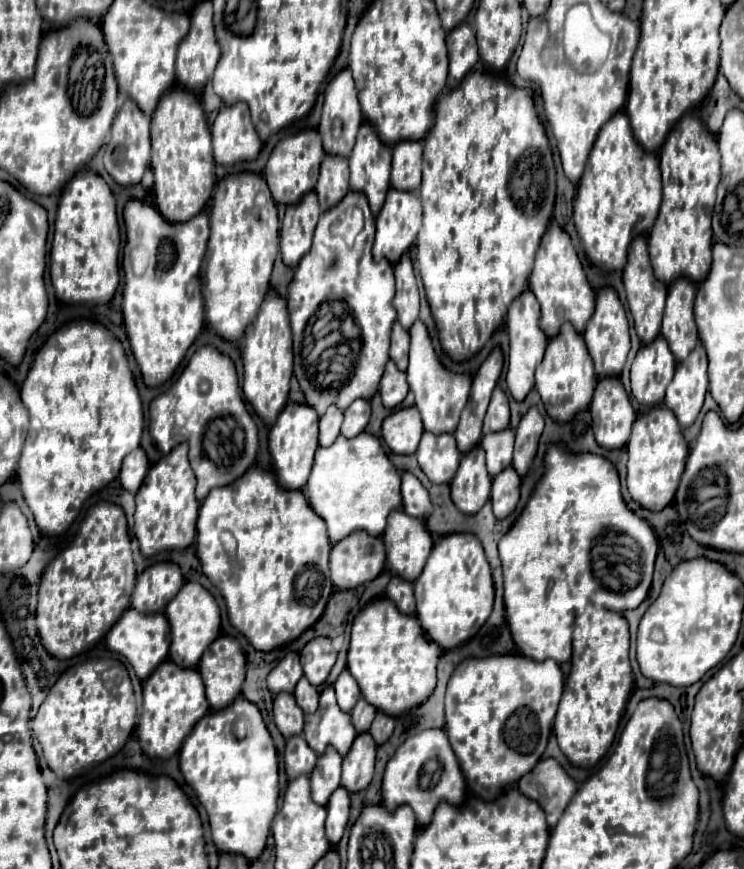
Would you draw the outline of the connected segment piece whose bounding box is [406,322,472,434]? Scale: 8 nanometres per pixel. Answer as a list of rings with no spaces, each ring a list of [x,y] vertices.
[[[416,322],[412,326],[410,338],[412,338],[412,342],[410,342],[410,364],[408,364],[406,374],[408,374],[410,390],[416,396],[416,408],[420,410],[424,430],[432,432],[432,434],[454,434],[454,430],[458,426],[460,412],[468,402],[472,378],[468,374],[452,374],[450,370],[446,370],[438,362],[438,356],[432,348],[430,336],[428,336],[426,326],[422,322]]]

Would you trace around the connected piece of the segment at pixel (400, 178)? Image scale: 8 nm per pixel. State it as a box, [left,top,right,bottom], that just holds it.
[392,142,422,192]

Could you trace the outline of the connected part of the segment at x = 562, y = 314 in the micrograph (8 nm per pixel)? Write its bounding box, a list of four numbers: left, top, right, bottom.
[530,224,596,338]

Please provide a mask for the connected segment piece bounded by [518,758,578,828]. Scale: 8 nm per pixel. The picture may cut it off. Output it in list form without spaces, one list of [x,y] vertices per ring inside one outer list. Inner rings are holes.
[[[554,758],[538,762],[538,766],[520,778],[518,790],[540,804],[546,814],[548,826],[556,826],[560,814],[564,814],[568,802],[578,790],[578,784],[566,776],[560,764]]]

